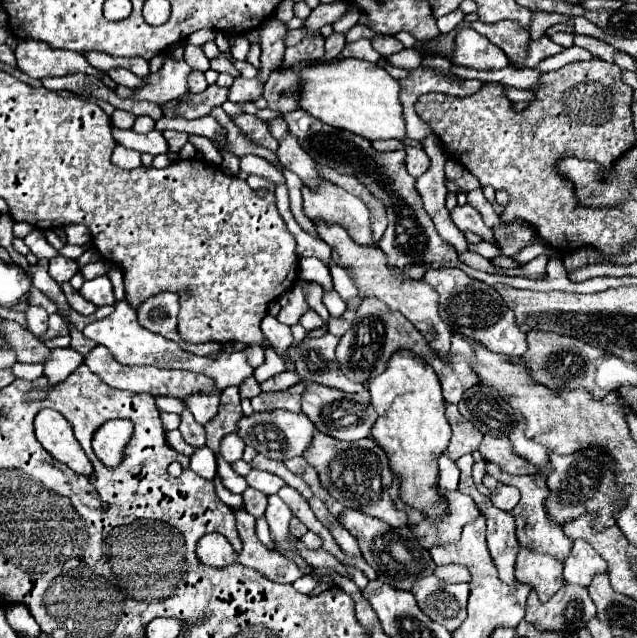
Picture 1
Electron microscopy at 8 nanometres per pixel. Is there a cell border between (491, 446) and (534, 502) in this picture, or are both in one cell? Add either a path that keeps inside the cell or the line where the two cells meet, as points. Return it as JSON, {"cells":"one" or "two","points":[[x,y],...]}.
{"cells":"two","points":[[487,462],[497,463],[503,470],[506,470],[508,473],[511,473],[515,476],[524,476],[536,473]]}

